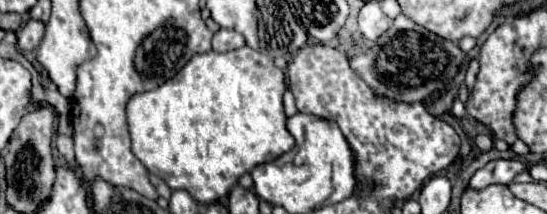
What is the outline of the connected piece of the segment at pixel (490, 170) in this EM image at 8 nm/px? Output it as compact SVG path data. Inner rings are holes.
M491 160L473 174L469 186L479 190L491 184L511 184L513 178L521 174L525 168L527 166L519 160Z

